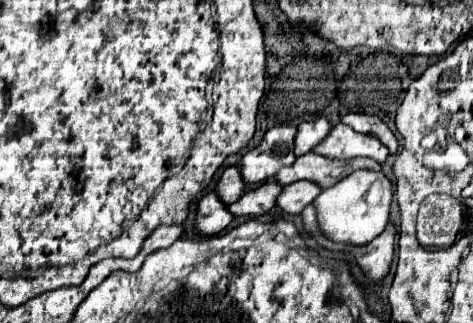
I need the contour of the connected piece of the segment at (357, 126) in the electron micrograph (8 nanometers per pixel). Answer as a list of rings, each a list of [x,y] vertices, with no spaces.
[[[348,113],[342,117],[342,123],[350,125],[354,131],[358,133],[370,133],[376,139],[380,139],[390,153],[396,153],[398,149],[398,141],[394,137],[394,133],[374,115],[364,115],[364,113]]]

